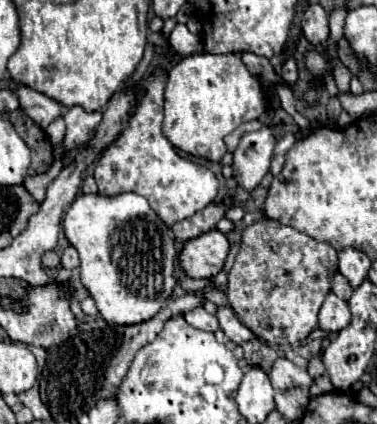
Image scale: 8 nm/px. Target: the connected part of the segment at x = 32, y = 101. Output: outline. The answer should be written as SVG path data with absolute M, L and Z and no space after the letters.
M20 86L20 88L16 90L16 94L18 94L18 98L20 98L20 108L22 108L42 130L46 130L50 122L54 122L56 118L62 116L62 106L60 106L56 100L48 98L46 94L42 94L42 92L36 92L36 90L28 88L28 86Z

